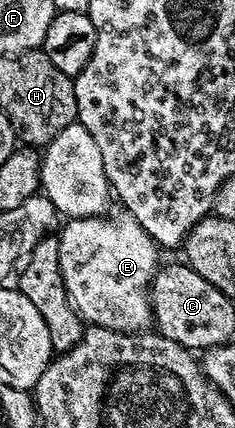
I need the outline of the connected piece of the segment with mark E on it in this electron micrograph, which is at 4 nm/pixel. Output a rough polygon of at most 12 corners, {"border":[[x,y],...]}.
{"border":[[136,218],[58,231],[85,324],[140,333],[161,252]]}

